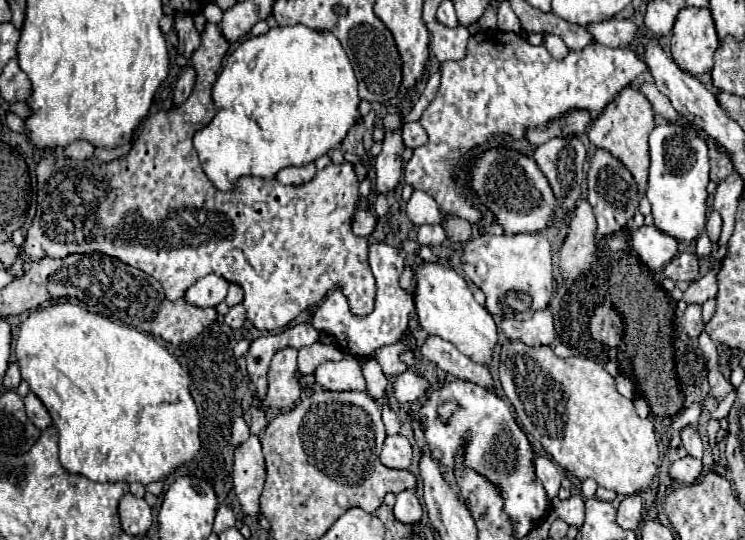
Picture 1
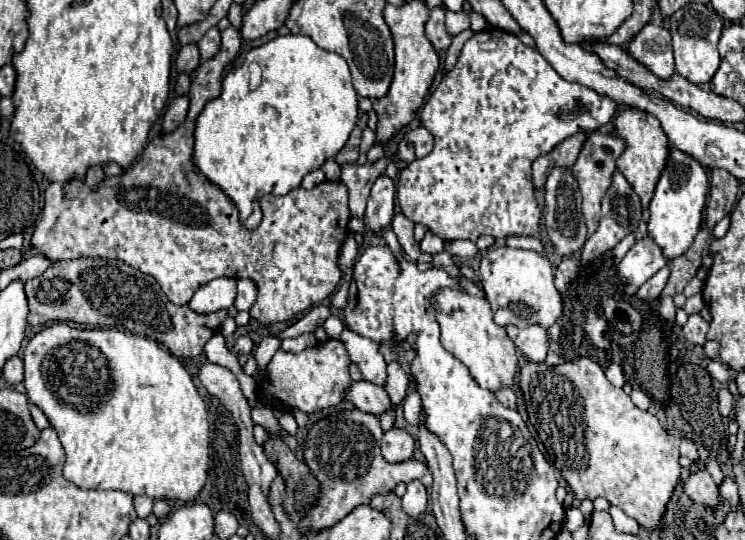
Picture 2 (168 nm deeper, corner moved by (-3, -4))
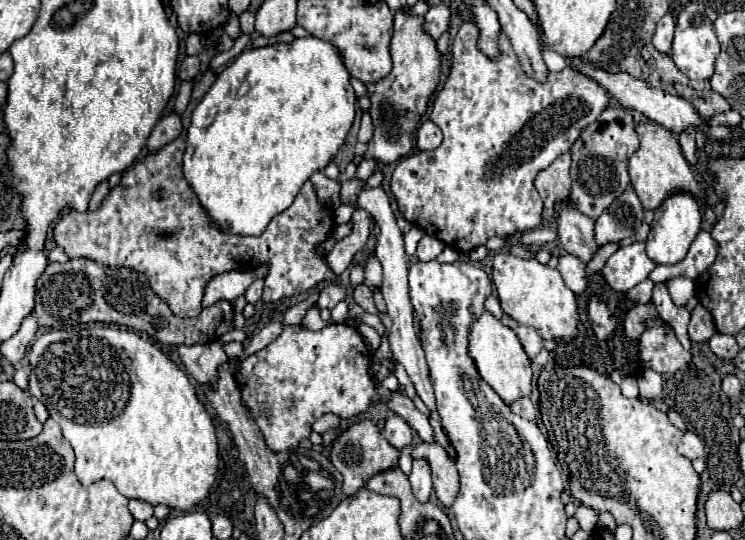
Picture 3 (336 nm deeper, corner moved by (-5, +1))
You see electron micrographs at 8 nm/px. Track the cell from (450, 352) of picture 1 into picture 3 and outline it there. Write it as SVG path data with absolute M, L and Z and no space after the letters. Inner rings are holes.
M521 398L521 400L517 400L515 404L511 404L511 410L513 410L515 414L519 414L521 418L531 420L531 422L535 422L535 418L537 418L537 408L531 404L529 398Z

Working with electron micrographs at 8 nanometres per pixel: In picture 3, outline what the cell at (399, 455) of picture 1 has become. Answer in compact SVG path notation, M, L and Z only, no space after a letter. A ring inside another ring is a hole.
M393 414L393 416L389 416L387 422L385 422L383 436L389 440L391 446L395 446L395 448L403 448L403 446L411 444L413 432L411 432L411 426L409 426L403 418L399 418L397 414Z

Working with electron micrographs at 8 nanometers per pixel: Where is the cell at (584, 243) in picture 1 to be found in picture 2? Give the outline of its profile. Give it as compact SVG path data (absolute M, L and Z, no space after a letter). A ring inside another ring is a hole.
M589 133L587 141L583 143L583 149L573 165L573 175L579 181L579 191L583 197L583 217L589 229L589 235L595 233L597 225L599 225L599 211L601 211L601 197L605 195L609 183L611 183L611 175L615 171L615 159L621 155L623 151L623 141L617 139L615 135L603 135L603 133Z

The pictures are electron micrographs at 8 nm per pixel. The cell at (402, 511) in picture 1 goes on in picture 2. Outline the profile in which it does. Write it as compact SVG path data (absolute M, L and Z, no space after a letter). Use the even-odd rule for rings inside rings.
M411 481L407 485L407 493L403 495L403 511L409 517L419 517L427 507L427 491L419 481Z

